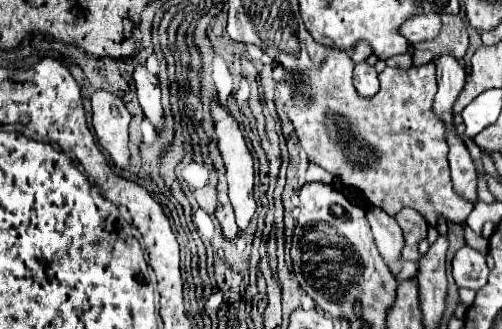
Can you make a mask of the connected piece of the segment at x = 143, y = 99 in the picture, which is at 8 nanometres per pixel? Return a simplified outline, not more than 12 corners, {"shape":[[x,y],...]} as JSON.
{"shape":[[143,65],[133,71],[145,117],[161,129],[163,107],[157,77]]}

